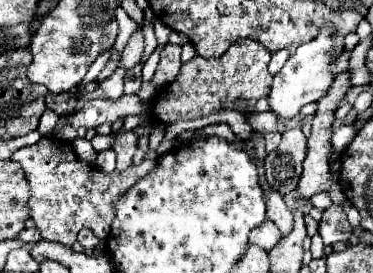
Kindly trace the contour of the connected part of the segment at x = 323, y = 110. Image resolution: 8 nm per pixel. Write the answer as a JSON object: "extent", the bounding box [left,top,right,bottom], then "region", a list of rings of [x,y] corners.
{"extent":[296,72,352,206],"region":[[[342,72],[336,76],[334,80],[334,90],[330,90],[330,94],[326,94],[326,98],[320,98],[318,100],[318,110],[314,114],[314,120],[312,120],[312,134],[308,138],[308,156],[304,160],[304,172],[300,176],[300,184],[296,188],[296,196],[302,196],[302,198],[310,198],[318,192],[328,192],[332,202],[342,206],[346,196],[342,194],[342,188],[338,186],[338,182],[334,180],[334,176],[330,174],[330,164],[328,164],[328,156],[330,156],[330,150],[332,150],[332,144],[330,144],[330,136],[332,136],[332,124],[334,124],[334,112],[340,104],[340,100],[344,98],[344,94],[348,92],[348,88],[352,86],[350,82],[350,72]]]}

